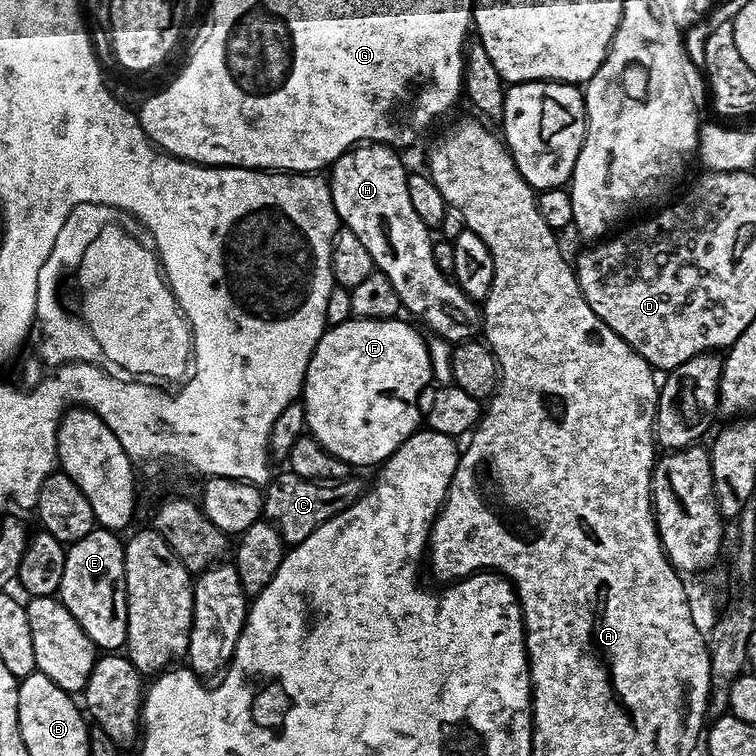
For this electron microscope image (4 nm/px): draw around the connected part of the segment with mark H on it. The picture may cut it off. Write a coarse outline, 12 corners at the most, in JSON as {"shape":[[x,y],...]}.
{"shape":[[389,145],[327,177],[341,225],[370,250],[409,317],[471,340],[481,305],[438,270]]}

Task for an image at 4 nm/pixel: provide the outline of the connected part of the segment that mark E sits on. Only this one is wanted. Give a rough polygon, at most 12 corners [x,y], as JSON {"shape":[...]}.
{"shape":[[95,527],[67,545],[58,599],[97,649],[126,634],[124,545]]}

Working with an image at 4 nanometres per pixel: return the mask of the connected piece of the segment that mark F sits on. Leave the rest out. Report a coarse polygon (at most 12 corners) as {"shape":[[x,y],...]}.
{"shape":[[404,318],[325,327],[307,431],[389,460],[422,424],[430,344]]}

